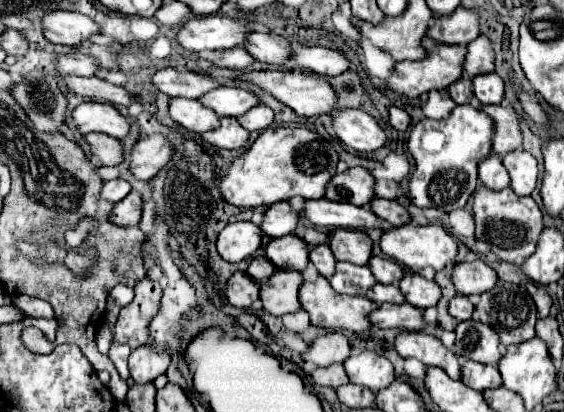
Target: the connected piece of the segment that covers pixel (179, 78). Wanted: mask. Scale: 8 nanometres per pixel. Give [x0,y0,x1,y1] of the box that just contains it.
[153,67,221,99]

